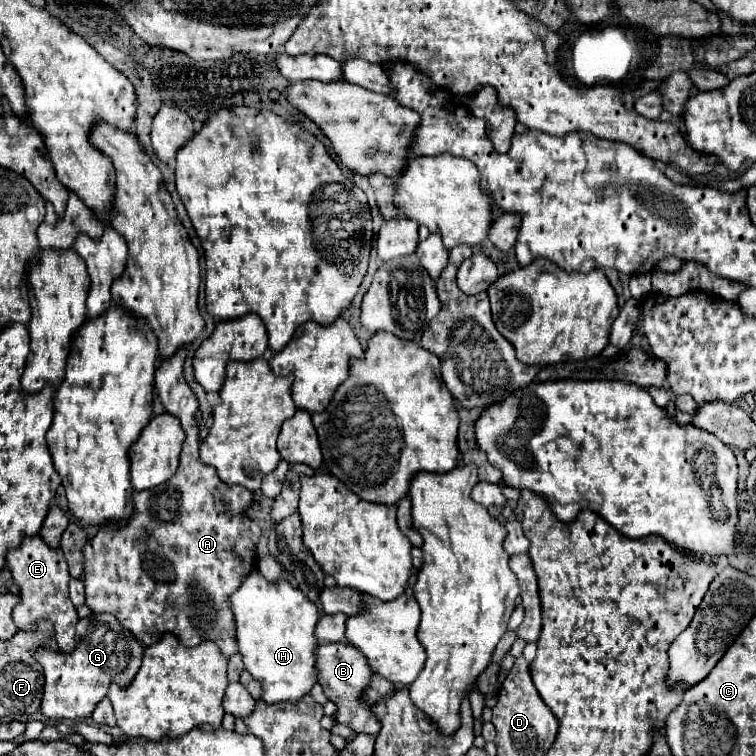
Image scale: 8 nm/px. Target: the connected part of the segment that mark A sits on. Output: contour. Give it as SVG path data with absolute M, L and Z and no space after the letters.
M182 347L178 353L174 353L174 357L166 357L166 361L158 361L156 365L156 391L162 399L162 405L166 407L168 413L172 413L174 417L180 419L184 431L186 431L186 441L184 441L184 447L182 447L182 453L180 453L180 465L178 465L178 471L176 475L158 485L158 487L152 487L152 489L146 489L146 491L134 491L134 513L132 517L124 523L124 525L118 525L118 523L106 523L98 529L96 537L92 537L86 545L84 545L84 585L86 585L86 605L90 607L92 613L112 613L118 617L118 621L130 629L134 633L134 637L142 643L142 645L152 645L154 641L158 641L162 637L162 633L170 631L174 635L178 635L180 643L182 645L188 645L188 647L194 647L198 645L200 641L208 639L208 641L214 641L218 645L218 649L222 651L224 657L232 657L236 653L236 629L234 629L234 615L228 607L228 597L240 587L240 583L246 579L246 575L256 567L256 543L258 543L258 537L260 537L260 527L252 525L252 521L246 517L246 507L252 503L252 497L254 493L250 493L248 489L242 489L242 487L228 487L226 483L222 483L216 475L216 469L202 463L198 459L198 427L196 427L196 421L194 421L194 413L198 409L198 401L192 393L192 389L188 387L188 383L184 381L184 375L182 375L182 365L184 365L184 359L186 359L186 347Z

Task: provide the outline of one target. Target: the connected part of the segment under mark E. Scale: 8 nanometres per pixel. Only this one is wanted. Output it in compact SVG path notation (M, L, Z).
M38 535L26 537L20 549L6 555L6 567L12 571L12 579L20 587L20 601L12 613L16 627L30 629L38 619L50 619L54 623L54 639L60 651L70 653L74 649L74 627L78 623L78 613L68 597L70 575L62 549L48 547Z

